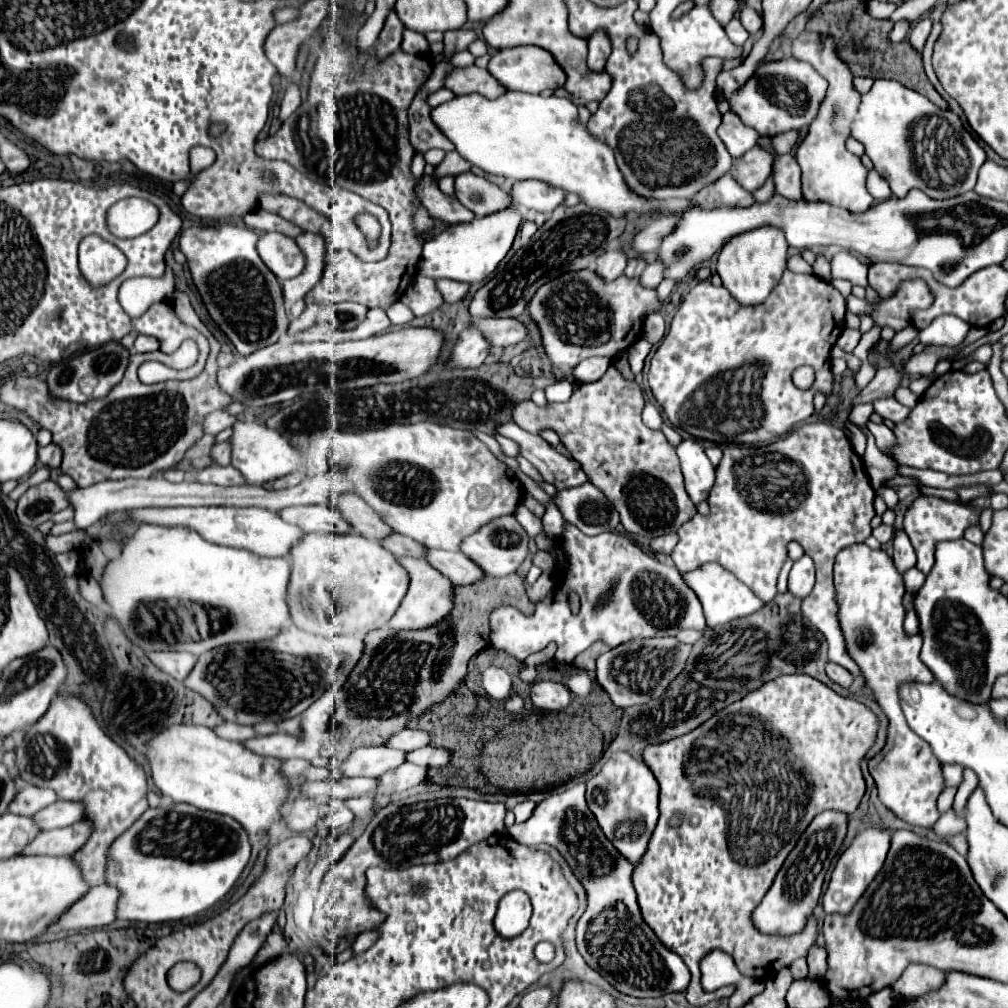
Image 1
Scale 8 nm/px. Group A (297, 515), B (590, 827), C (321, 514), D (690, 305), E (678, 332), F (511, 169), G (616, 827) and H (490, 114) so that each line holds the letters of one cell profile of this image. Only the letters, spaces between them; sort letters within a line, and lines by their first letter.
A C
B
D E
F H
G

